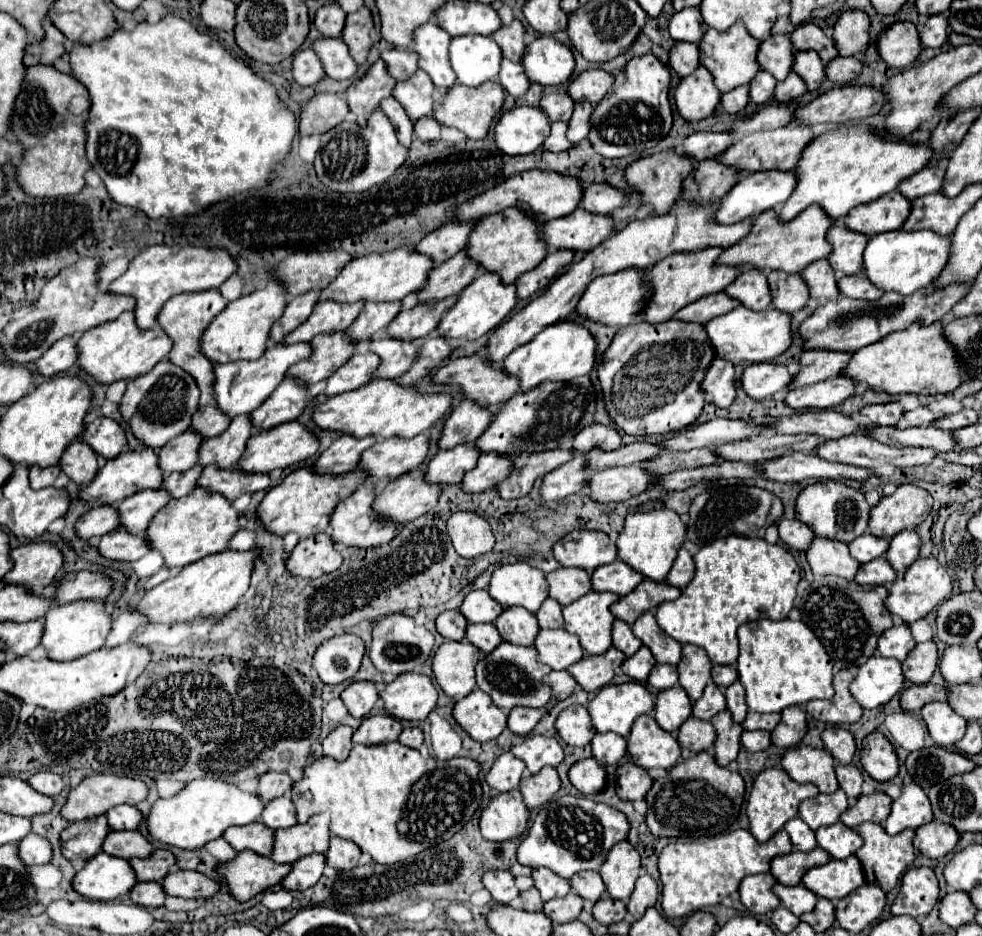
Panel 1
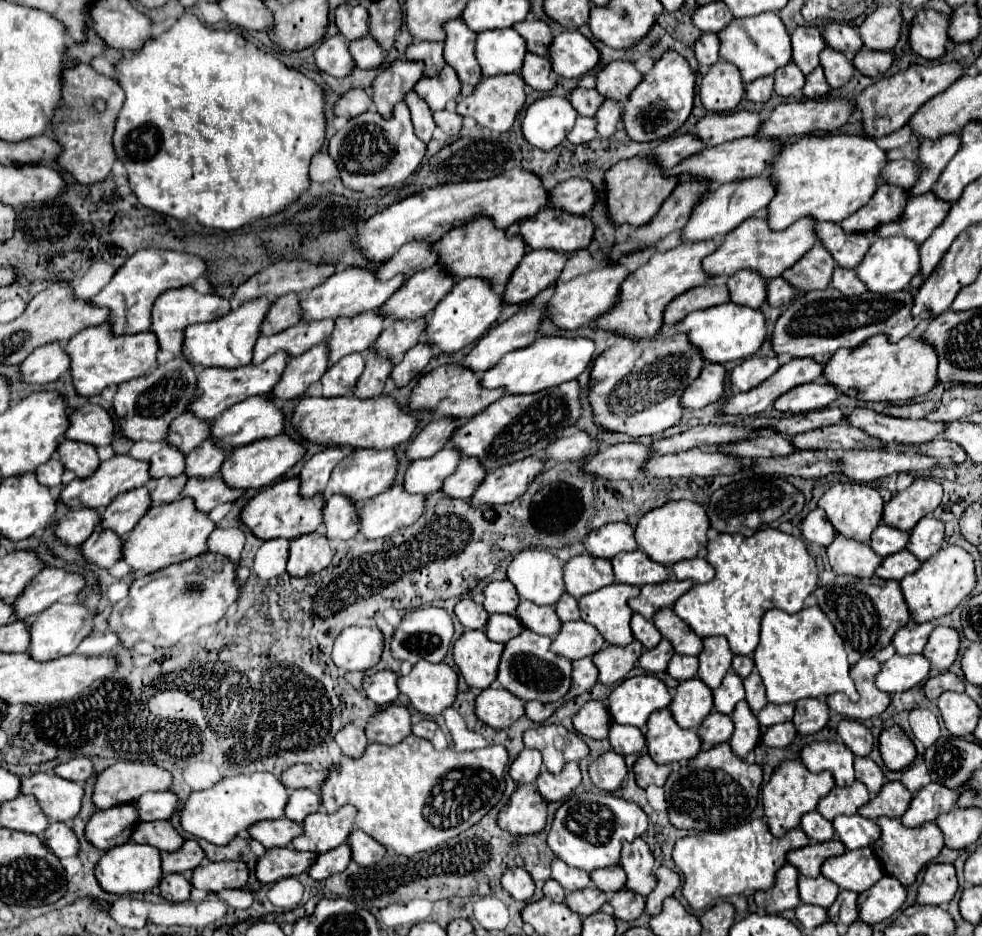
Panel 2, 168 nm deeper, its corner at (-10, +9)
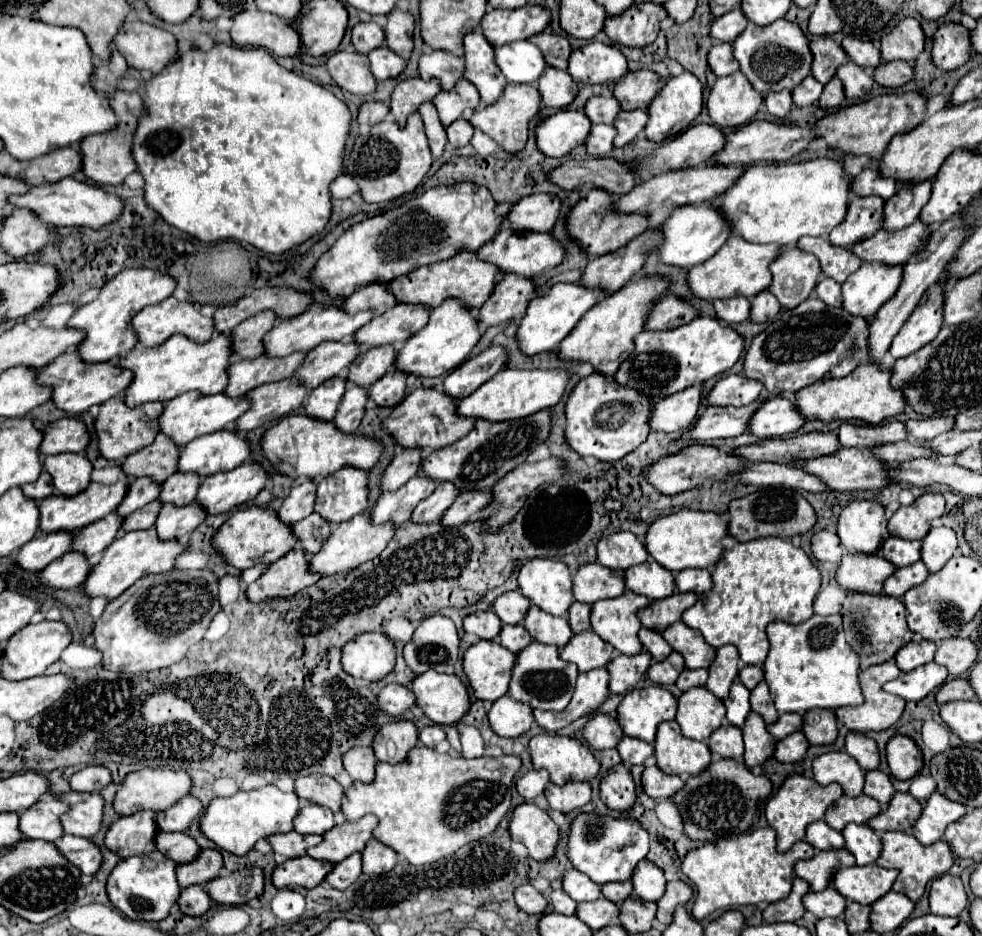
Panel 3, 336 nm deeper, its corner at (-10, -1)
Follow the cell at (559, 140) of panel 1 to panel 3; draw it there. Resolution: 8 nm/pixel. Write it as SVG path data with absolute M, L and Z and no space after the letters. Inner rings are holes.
M594 124L588 140L586 150L590 156L608 156L614 150L614 136L616 128L608 124Z

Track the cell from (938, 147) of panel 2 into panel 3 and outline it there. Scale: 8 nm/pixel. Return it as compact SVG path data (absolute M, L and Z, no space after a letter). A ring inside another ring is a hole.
M926 180L916 186L902 186L890 200L884 204L884 222L882 228L886 232L896 232L910 226L918 220L920 210L928 202L932 192L932 182Z

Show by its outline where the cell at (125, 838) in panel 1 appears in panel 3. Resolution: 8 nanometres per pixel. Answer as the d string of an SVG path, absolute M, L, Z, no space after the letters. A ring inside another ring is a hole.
M158 832L156 846L162 854L166 854L178 864L192 862L198 858L198 852L202 852L198 842L186 832Z

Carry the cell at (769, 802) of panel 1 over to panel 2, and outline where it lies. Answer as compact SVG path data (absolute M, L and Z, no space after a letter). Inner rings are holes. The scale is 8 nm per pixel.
M784 760L770 776L768 784L762 788L762 804L764 804L764 816L770 832L780 838L788 830L796 828L800 824L800 816L806 812L812 812L822 796L826 796L834 786L834 778L830 772L808 772L808 768L800 760Z

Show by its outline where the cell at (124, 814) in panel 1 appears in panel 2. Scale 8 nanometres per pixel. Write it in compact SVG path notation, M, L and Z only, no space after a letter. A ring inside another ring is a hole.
M148 792L134 802L138 806L140 822L168 820L176 808L176 796L172 792Z

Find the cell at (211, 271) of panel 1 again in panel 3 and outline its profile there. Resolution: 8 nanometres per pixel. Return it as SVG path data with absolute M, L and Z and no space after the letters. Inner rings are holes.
M124 270L118 276L114 276L98 294L96 300L90 304L78 308L74 316L66 322L66 326L84 330L84 340L78 344L76 352L80 354L80 360L84 362L114 362L116 358L122 358L126 352L130 352L136 346L136 336L132 332L132 316L138 314L144 306L158 304L164 298L172 294L176 288L174 278L156 272L156 270Z

